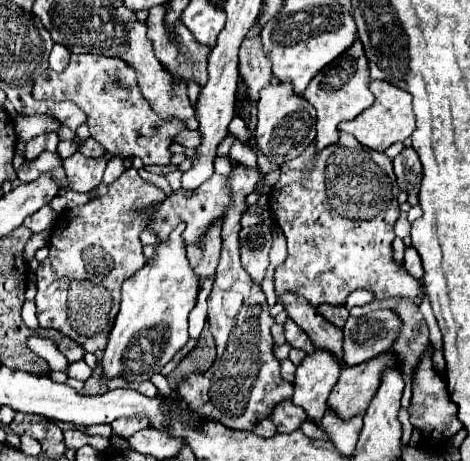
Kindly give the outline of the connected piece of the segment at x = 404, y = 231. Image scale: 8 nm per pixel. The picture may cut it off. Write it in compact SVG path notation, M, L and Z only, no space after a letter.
M401 212L394 227L395 235L401 239L410 236L411 224L407 219L407 215L407 212Z

